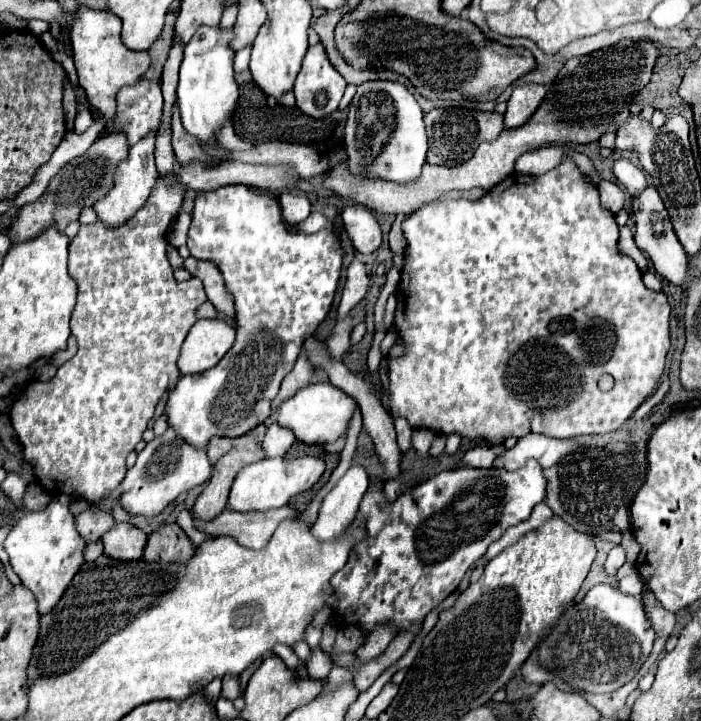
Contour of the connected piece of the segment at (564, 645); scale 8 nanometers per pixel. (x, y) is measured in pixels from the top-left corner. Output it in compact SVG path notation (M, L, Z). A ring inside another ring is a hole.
M599 584L561 616L539 648L539 662L575 690L613 692L633 680L651 654L653 642L655 630L643 610L643 602L613 586Z

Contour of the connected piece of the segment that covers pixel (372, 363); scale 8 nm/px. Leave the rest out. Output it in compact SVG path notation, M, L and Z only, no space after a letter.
M373 340L373 346L367 354L367 364L369 364L369 370L379 370L379 362L381 362L383 354L381 354L381 342L379 340Z

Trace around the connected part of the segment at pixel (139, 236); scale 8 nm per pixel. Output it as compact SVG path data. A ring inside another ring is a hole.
M169 176L169 178L157 178L157 184L149 196L149 200L145 202L145 206L131 218L127 220L123 226L119 228L105 228L101 220L97 220L95 224L89 224L89 226L81 226L79 228L79 234L73 238L73 242L69 244L69 274L73 276L73 280L77 282L77 304L75 304L75 310L71 314L71 334L77 338L79 342L79 350L77 354L67 360L55 374L55 378L51 382L31 382L27 386L27 394L23 398L19 398L15 404L13 404L13 410L11 410L11 424L23 444L23 452L25 452L25 460L29 464L33 464L35 468L35 476L37 480L43 484L45 490L53 492L53 494L67 494L67 496L81 496L85 498L87 502L91 504L97 504L107 492L111 492L113 488L117 488L121 484L121 480L125 478L125 458L129 452L135 450L137 442L141 440L141 434L145 432L149 420L153 418L155 414L155 406L159 402L159 398L177 384L177 380L181 378L179 374L179 368L177 368L177 356L179 356L179 348L185 340L185 336L189 334L191 326L197 322L197 316L195 316L195 310L207 302L207 296L205 296L205 290L203 290L203 284L201 280L187 280L187 282L177 282L173 278L173 268L167 260L167 254L165 254L165 246L167 246L167 230L171 226L171 222L175 220L175 216L179 214L181 210L181 204L183 204L183 188L179 184L179 178L177 176Z

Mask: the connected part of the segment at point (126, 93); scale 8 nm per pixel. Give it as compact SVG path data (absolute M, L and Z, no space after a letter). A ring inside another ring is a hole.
M139 80L133 86L121 88L117 94L117 116L113 118L113 124L117 124L119 132L127 134L129 146L137 144L137 140L145 138L149 132L157 134L161 130L161 118L163 118L163 96L161 86L153 80Z

